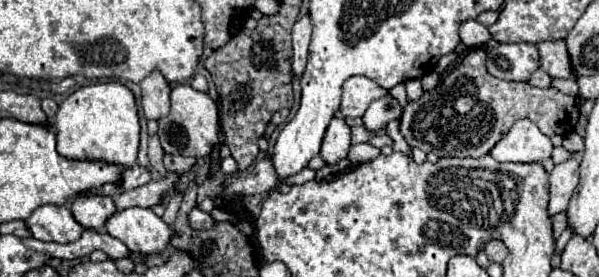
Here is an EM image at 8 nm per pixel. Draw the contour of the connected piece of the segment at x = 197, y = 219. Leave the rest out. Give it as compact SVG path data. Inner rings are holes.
M194 208L194 210L190 212L190 216L188 216L188 224L190 224L192 230L208 230L208 228L214 226L214 220L212 220L210 214L200 212L198 208Z

